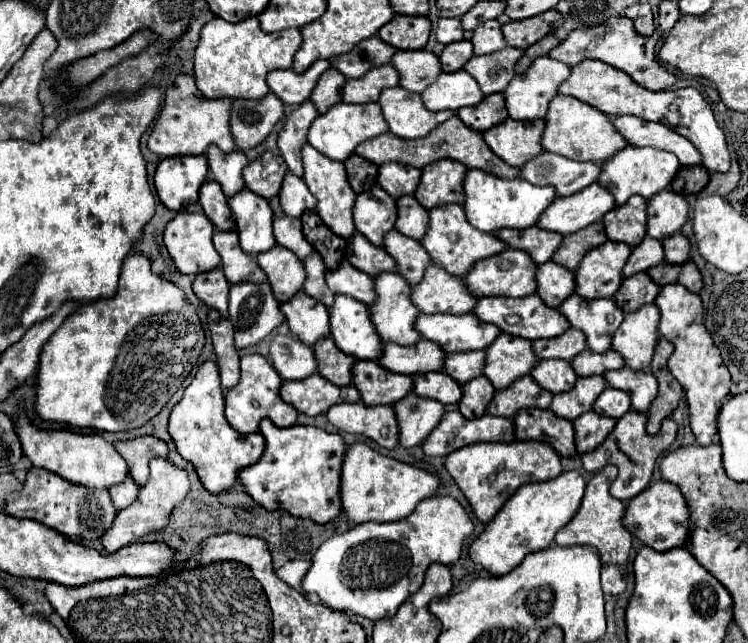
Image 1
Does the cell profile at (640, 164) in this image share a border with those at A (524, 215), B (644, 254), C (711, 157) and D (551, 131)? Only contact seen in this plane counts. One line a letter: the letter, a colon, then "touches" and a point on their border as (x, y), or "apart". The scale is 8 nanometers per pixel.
A: apart
B: apart
C: apart
D: touches (615, 154)

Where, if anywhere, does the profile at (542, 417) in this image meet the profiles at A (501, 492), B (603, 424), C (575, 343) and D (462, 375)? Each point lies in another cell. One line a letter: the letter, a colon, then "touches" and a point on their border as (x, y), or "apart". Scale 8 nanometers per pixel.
A: touches (543, 442)
B: touches (574, 438)
C: apart
D: apart

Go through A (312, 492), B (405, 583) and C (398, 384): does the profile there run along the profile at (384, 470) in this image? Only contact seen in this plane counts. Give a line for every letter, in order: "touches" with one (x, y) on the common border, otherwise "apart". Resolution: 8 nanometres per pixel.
A: touches (340, 479)
B: touches (394, 520)
C: apart

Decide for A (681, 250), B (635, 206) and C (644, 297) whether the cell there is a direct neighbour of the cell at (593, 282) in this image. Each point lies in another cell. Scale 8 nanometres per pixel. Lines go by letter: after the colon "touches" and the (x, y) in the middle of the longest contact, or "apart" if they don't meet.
A: apart
B: touches (621, 242)
C: touches (618, 288)

